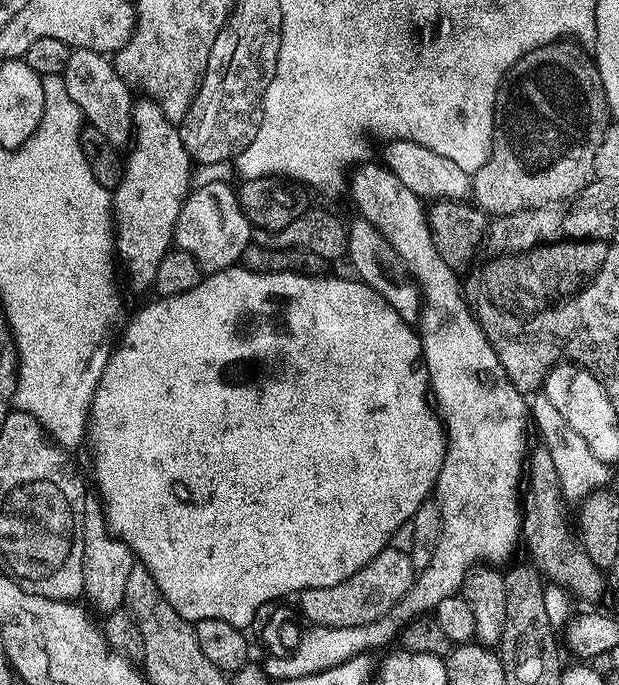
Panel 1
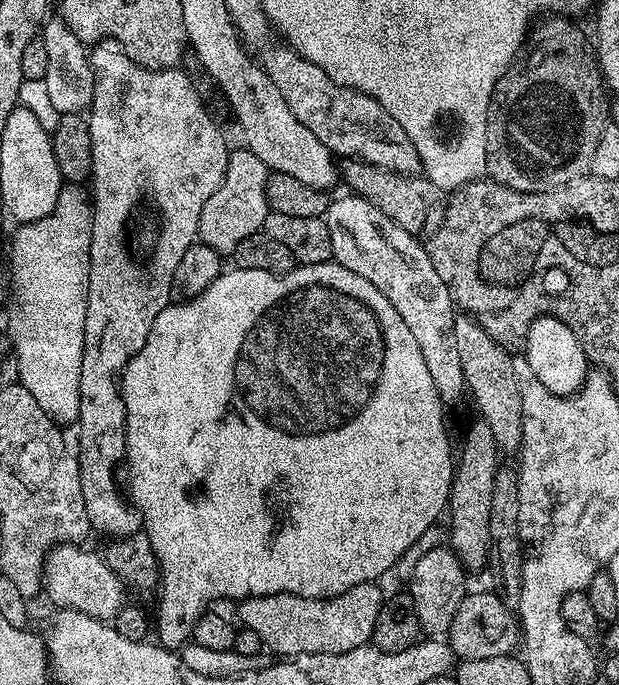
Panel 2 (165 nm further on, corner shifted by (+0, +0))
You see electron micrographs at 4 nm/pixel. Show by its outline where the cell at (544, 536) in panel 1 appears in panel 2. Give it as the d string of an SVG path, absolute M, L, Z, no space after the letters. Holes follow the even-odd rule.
M467 314L457 315L454 322L455 345L458 346L467 391L476 399L479 419L490 426L494 442L501 453L519 453L522 442L522 394L518 394L518 374L514 374L514 356L503 344L494 342L477 320Z

